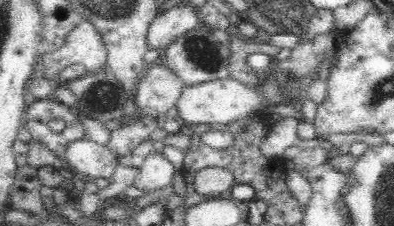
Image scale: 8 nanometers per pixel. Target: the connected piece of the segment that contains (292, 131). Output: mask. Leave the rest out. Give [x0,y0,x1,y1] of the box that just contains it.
[261,117,302,155]

